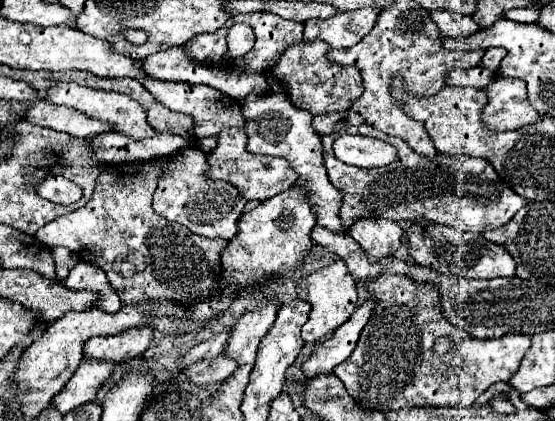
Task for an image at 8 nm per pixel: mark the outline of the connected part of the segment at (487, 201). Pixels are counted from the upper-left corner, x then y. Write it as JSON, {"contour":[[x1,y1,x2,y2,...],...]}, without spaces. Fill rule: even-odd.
{"contour":[[371,125,349,127,345,133,359,133,367,137,379,137,397,147,397,157,393,163,381,169,353,169,345,165,333,155,333,143,339,133,331,133,323,137,325,149,325,167,329,173,329,181,343,193,343,205,339,217,343,221,345,231,361,217,383,217,391,221,417,221,427,219,435,223,443,223,455,227,457,231,473,231,483,233,487,229,499,229,509,223,513,215,525,207,529,201,513,189,509,189,495,173,495,169,481,159,471,157,445,157,435,155,433,159,421,157,413,153,405,141,399,137,389,137]]}

